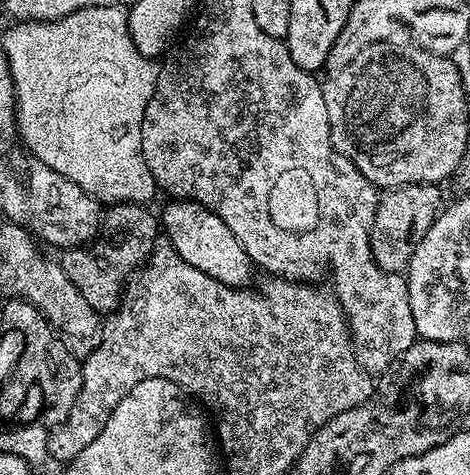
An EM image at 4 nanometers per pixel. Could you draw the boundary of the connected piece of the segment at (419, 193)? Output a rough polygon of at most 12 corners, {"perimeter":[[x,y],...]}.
{"perimeter":[[436,183],[379,194],[370,230],[380,269],[402,273],[443,210]]}

